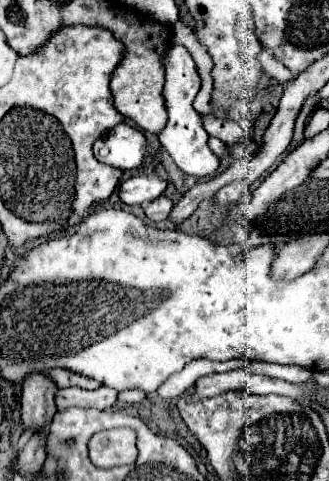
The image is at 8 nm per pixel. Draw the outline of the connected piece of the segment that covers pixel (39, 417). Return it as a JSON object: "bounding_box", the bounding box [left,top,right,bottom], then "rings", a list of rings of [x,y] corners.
{"bounding_box":[22,373,58,429],"rings":[[[30,373],[30,377],[26,377],[24,385],[22,385],[22,423],[28,429],[46,429],[56,413],[56,403],[54,403],[54,395],[56,395],[58,387],[54,385],[54,381],[50,381],[50,377],[46,373]]]}

